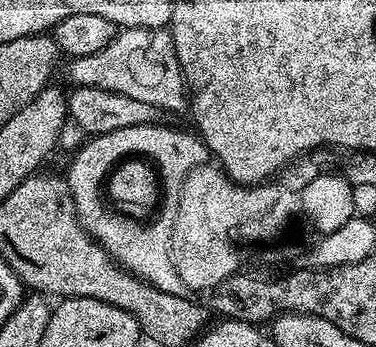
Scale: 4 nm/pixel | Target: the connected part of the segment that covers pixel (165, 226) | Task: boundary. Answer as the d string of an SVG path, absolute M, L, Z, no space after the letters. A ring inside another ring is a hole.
M164 124L122 127L118 131L93 136L89 145L84 145L77 151L72 166L66 172L66 180L72 192L76 214L80 216L80 226L135 277L141 277L143 281L150 282L170 295L183 297L189 290L186 283L182 283L182 275L178 275L172 262L174 215L178 211L178 199L186 175L190 175L194 167L205 164L210 154L195 132L187 133L184 129ZM128 149L148 149L148 153L156 153L156 157L160 157L160 165L164 165L164 177L168 177L168 209L164 209L164 221L160 221L156 229L140 229L140 226L129 224L128 221L120 221L120 225L116 225L116 221L108 221L108 214L104 213L100 202L96 201L96 188L101 174L113 162L113 158L120 157L120 153L128 153Z

